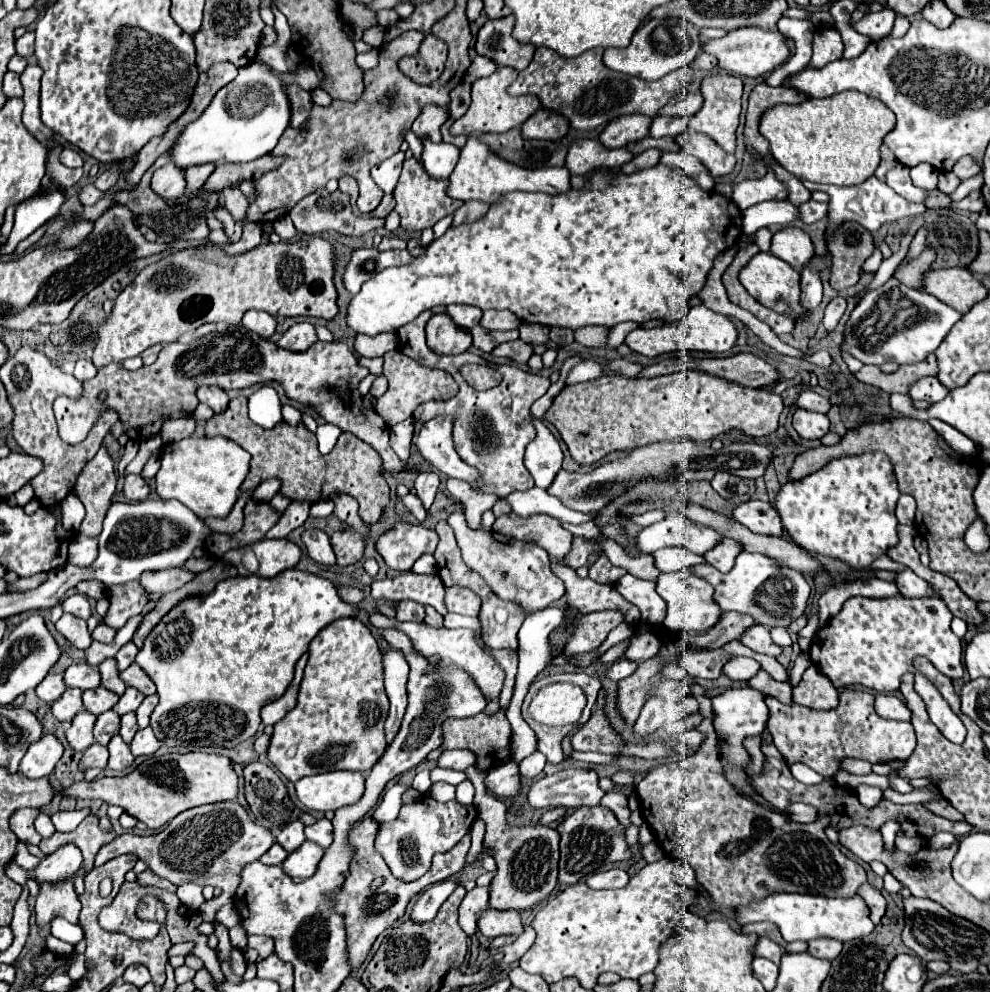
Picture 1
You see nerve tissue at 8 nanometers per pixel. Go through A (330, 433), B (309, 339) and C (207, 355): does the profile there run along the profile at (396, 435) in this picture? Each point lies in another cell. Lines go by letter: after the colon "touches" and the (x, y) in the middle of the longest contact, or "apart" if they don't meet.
A: apart
B: apart
C: touches (393, 449)

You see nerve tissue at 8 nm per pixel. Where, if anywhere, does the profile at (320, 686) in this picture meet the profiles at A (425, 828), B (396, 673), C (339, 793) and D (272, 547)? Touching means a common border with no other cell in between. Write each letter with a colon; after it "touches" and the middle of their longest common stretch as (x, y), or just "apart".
A: apart
B: touches (386, 697)
C: touches (331, 770)
D: apart

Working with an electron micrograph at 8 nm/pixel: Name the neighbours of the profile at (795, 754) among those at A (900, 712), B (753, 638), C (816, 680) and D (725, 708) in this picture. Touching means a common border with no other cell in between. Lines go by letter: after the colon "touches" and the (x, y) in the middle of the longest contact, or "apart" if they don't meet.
A: touches (885, 717)
B: apart
C: touches (819, 709)
D: touches (768, 711)

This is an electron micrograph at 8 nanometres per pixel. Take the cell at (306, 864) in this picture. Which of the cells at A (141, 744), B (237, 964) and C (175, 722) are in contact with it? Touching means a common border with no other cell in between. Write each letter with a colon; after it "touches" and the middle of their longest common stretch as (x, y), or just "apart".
A: apart
B: apart
C: apart

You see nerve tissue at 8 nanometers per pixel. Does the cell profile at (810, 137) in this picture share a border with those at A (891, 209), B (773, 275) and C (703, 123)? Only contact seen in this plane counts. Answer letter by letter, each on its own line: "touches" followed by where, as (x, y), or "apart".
A: touches (834, 184)
B: apart
C: apart

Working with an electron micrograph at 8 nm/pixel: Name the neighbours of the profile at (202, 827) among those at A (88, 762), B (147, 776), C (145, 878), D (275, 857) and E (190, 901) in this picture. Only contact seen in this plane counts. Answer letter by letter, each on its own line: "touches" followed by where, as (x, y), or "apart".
A: apart
B: touches (195, 807)
C: touches (162, 876)
D: touches (268, 850)
E: touches (192, 882)

